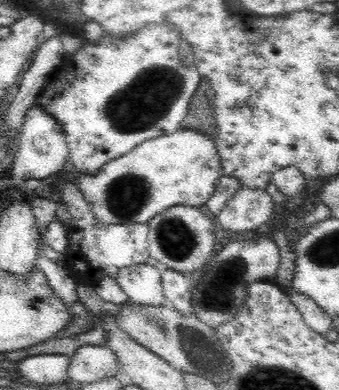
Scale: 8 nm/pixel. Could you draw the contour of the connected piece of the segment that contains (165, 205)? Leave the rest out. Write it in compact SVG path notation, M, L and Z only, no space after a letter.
M178 130L169 136L148 140L131 152L108 162L96 174L81 174L76 185L89 203L92 213L106 224L126 226L132 223L149 223L152 218L170 207L187 205L203 208L216 191L222 173L222 162L215 140L199 130Z

